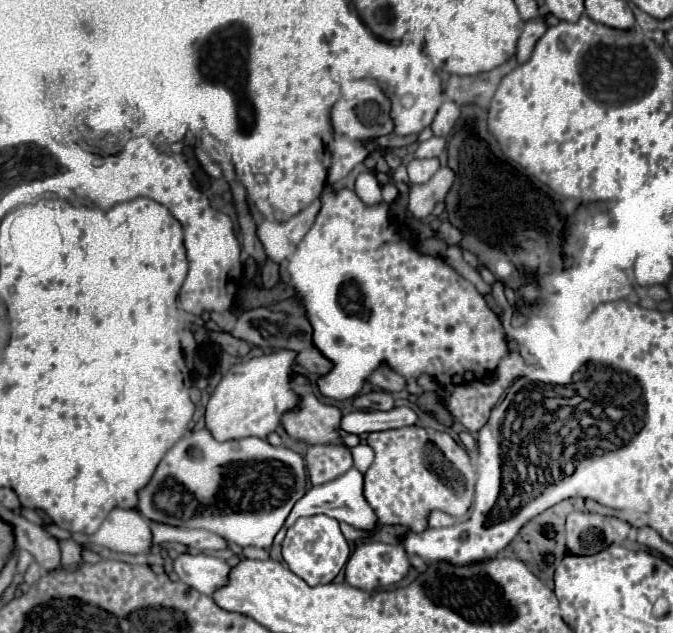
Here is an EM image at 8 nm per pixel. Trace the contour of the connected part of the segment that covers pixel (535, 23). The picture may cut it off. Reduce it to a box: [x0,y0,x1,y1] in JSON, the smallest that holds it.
[517,18,547,64]

